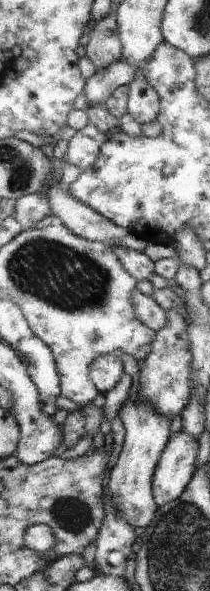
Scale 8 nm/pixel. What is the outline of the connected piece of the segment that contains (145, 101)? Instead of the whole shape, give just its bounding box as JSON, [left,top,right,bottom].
[128,74,160,125]

